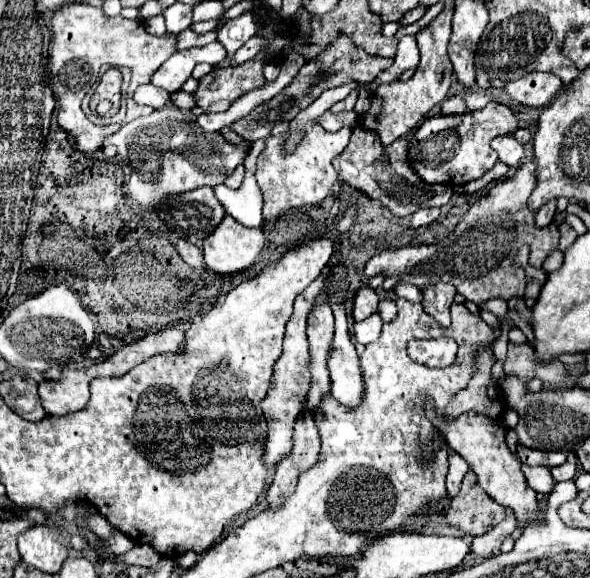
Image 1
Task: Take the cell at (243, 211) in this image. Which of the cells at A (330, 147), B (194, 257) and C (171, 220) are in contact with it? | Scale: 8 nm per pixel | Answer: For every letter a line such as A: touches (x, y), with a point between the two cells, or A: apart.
A: touches (257, 182)
B: apart
C: touches (219, 201)

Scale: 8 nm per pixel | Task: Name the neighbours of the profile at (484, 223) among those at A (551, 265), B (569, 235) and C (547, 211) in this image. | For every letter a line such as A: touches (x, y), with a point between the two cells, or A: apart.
A: touches (547, 257)
B: touches (559, 237)
C: touches (539, 226)

